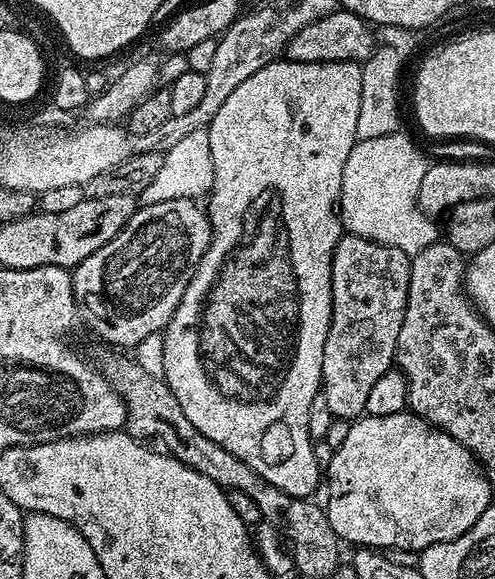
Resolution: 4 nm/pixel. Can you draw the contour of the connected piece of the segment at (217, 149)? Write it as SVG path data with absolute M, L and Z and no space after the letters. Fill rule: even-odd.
M276 59L261 67L257 75L249 75L245 83L237 83L233 95L225 99L221 111L213 115L210 125L206 128L209 135L209 151L213 151L213 187L205 205L205 212L211 219L211 246L208 247L207 254L197 262L199 273L190 274L185 295L181 295L181 303L177 303L177 311L173 311L173 319L169 319L166 329L161 334L163 340L161 376L166 381L169 391L177 395L177 403L181 403L181 411L185 411L189 423L193 423L193 427L197 427L197 431L201 431L205 439L217 443L217 447L225 447L229 455L237 455L241 463L253 467L253 471L257 471L269 483L273 483L273 487L284 489L294 497L310 498L311 492L321 485L321 466L315 458L315 447L309 435L309 407L320 393L323 383L325 339L329 335L331 322L331 264L333 251L339 238L345 233L340 214L337 212L337 202L341 191L341 175L345 171L345 159L349 159L349 151L353 151L358 135L357 115L360 114L362 69L362 64L354 61L301 63ZM203 361L207 364L216 386L211 382ZM262 389L264 389L263 401L251 401Z

